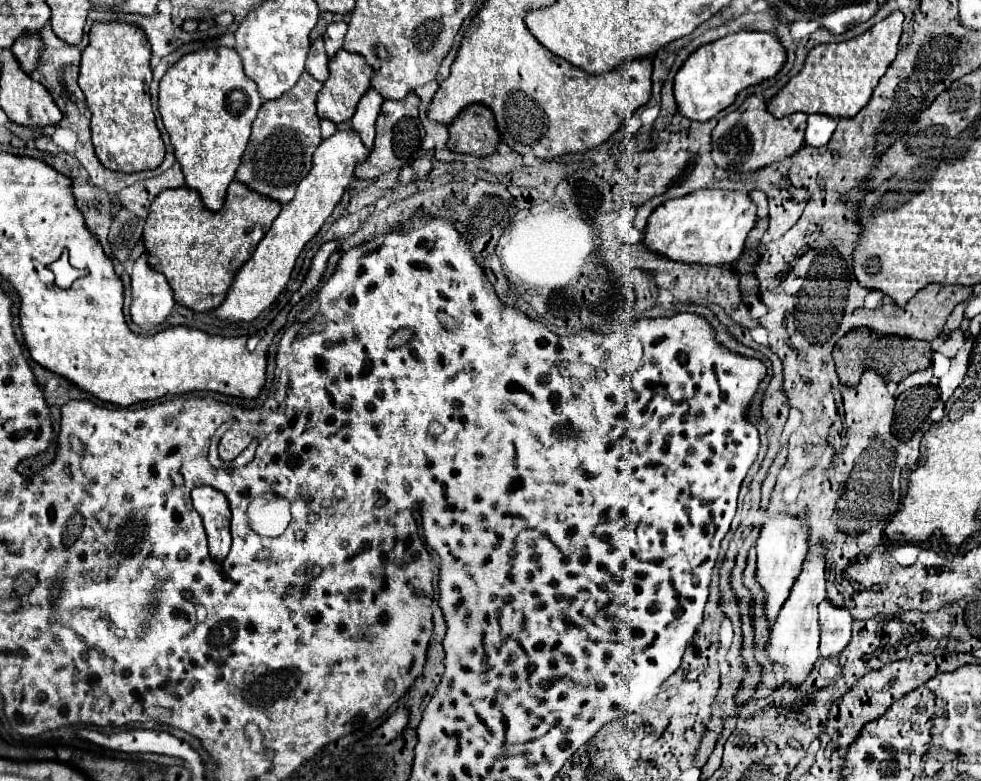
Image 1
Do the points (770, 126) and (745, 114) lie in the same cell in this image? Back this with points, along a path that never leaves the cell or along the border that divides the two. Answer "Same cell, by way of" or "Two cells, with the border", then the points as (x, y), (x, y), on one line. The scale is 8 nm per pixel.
Same cell, by way of (761, 115)

